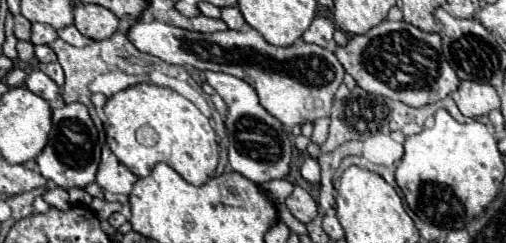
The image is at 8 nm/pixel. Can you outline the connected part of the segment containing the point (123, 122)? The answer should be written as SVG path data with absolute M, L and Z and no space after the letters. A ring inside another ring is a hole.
M150 82L134 84L110 96L104 106L104 114L108 148L136 176L150 174L150 170L158 162L166 162L194 186L202 186L214 176L214 170L218 166L218 142L210 120L190 100L186 100L172 88L156 86ZM146 124L152 126L158 134L158 142L154 146L142 146L136 140L136 130Z

